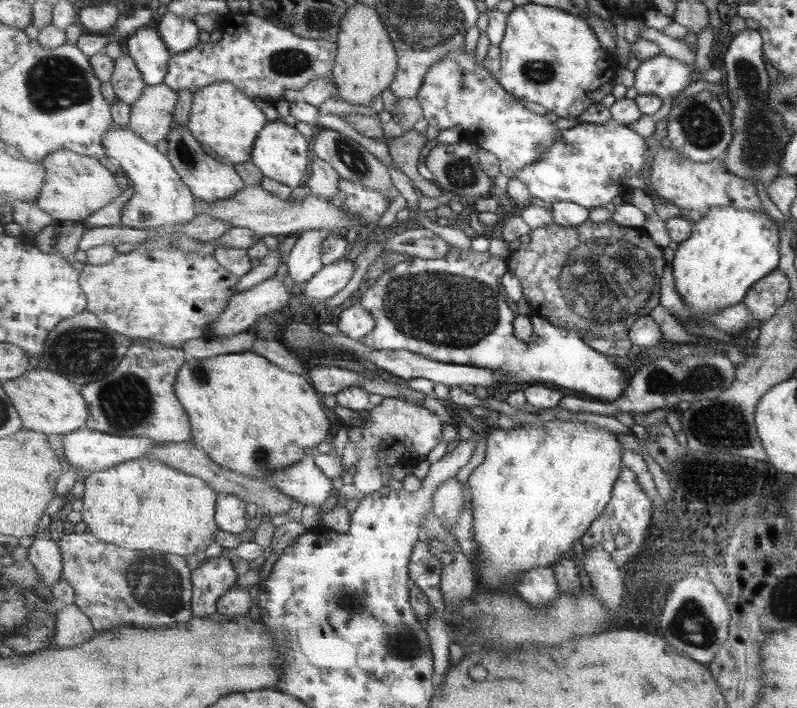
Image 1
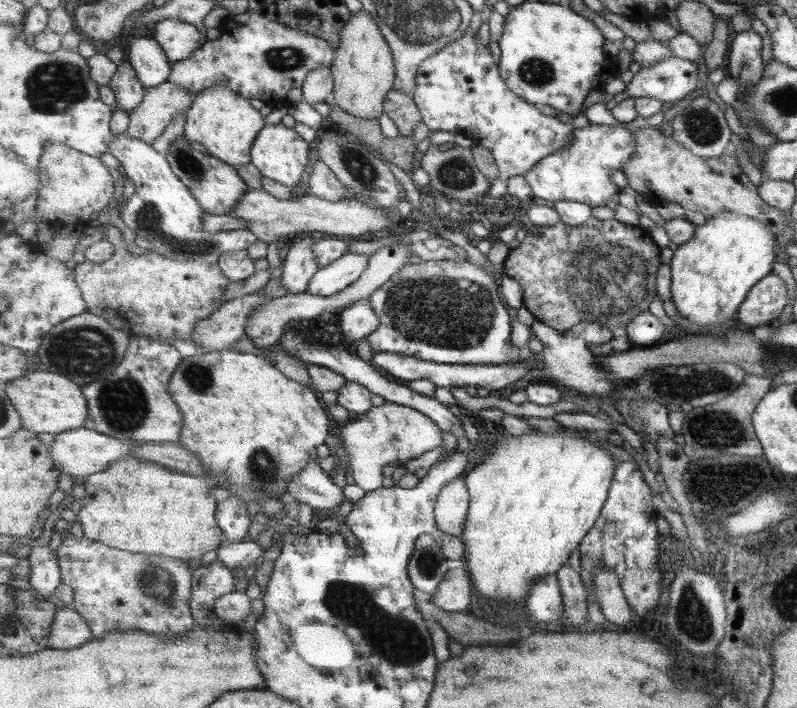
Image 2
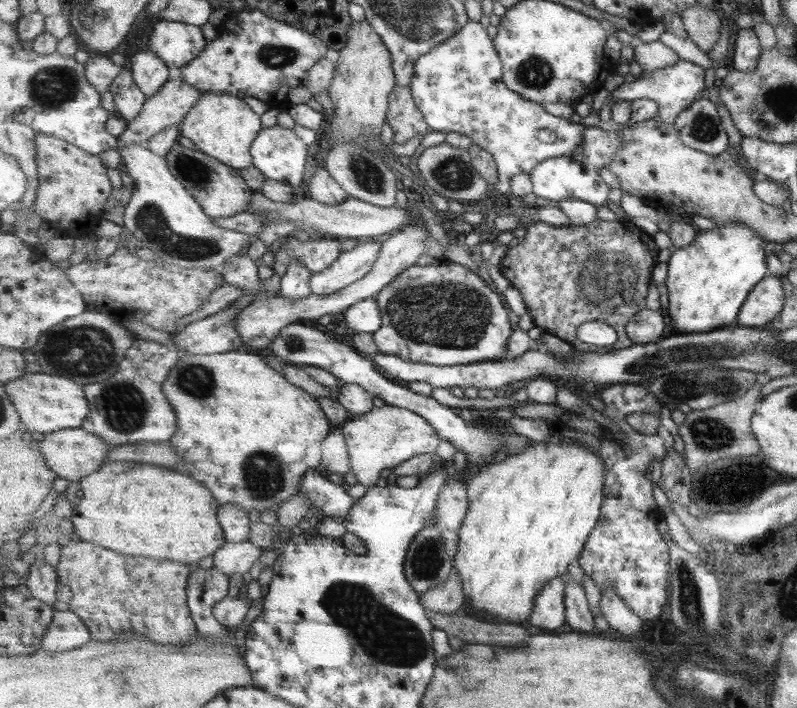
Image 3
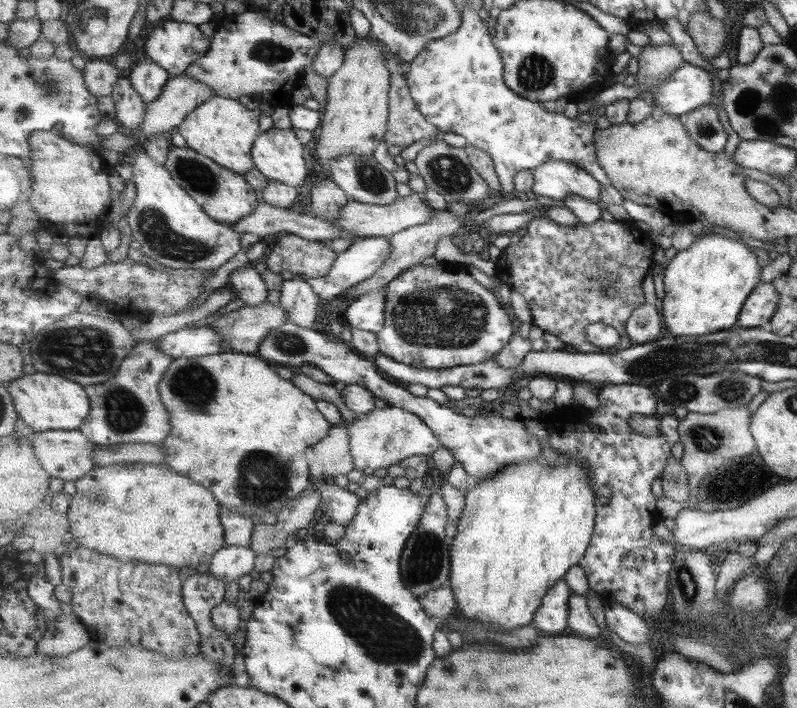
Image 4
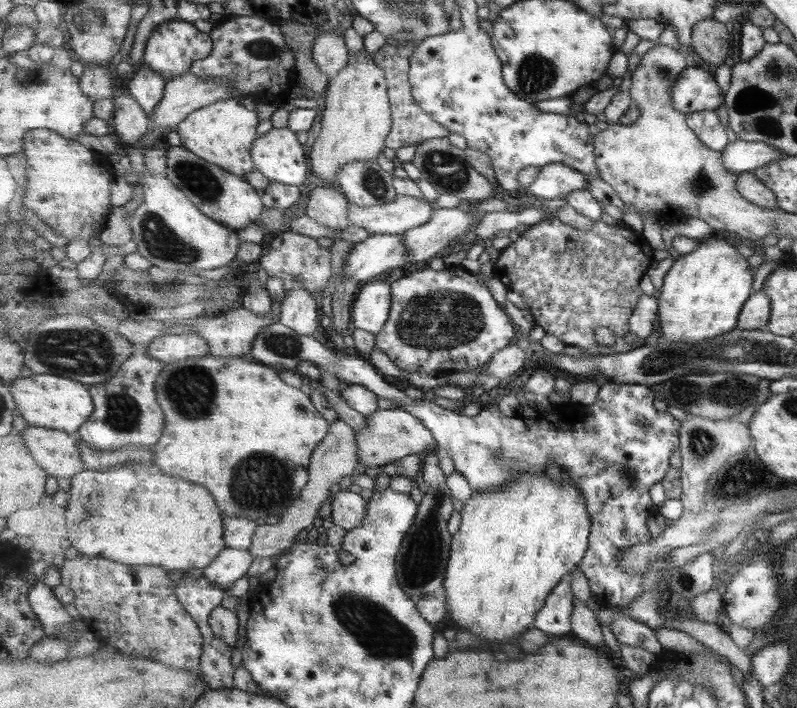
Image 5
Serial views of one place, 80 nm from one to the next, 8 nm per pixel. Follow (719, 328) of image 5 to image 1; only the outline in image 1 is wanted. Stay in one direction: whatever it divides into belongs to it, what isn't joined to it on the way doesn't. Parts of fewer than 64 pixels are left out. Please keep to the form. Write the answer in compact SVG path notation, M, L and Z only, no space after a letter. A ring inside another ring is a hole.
M721 206L693 225L692 235L678 245L673 259L679 294L694 314L716 314L746 300L747 293L779 266L779 231L770 218L754 210Z

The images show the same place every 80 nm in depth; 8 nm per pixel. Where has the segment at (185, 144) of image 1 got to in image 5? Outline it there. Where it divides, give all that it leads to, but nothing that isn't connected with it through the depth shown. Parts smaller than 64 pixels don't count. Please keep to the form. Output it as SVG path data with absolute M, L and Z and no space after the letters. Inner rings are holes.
M181 145L170 147L167 158L166 177L187 195L203 214L213 218L215 222L237 231L251 226L262 217L266 209L262 195L245 177L223 170L221 166L207 162L207 159L195 155Z

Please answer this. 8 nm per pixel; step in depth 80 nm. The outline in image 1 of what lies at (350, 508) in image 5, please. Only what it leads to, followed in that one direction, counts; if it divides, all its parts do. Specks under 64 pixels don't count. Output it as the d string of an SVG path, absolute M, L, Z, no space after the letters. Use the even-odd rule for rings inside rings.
M311 454L301 464L273 473L269 480L273 487L304 506L329 507L338 500L333 480L315 464Z

